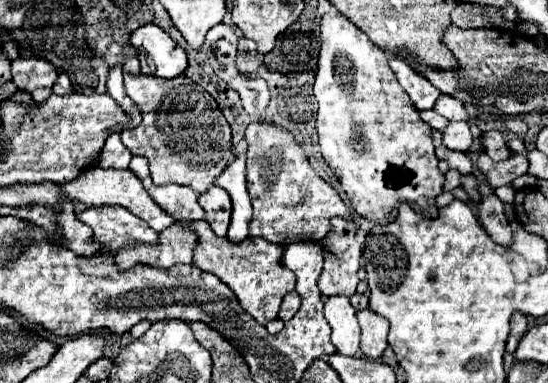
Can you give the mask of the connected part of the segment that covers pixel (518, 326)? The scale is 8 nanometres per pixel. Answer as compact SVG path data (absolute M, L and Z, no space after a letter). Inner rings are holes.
M515 311L513 317L511 317L511 333L509 333L509 339L507 339L507 353L513 353L519 345L519 339L525 335L527 331L527 319L523 313Z

